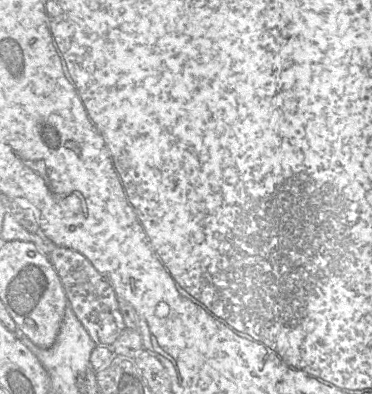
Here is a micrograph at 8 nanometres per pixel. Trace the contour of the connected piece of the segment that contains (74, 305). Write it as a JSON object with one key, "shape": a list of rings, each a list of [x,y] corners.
{"shape":[[[55,246],[48,257],[61,279],[72,310],[92,340],[98,346],[112,346],[126,325],[111,283],[85,256],[73,249]]]}

